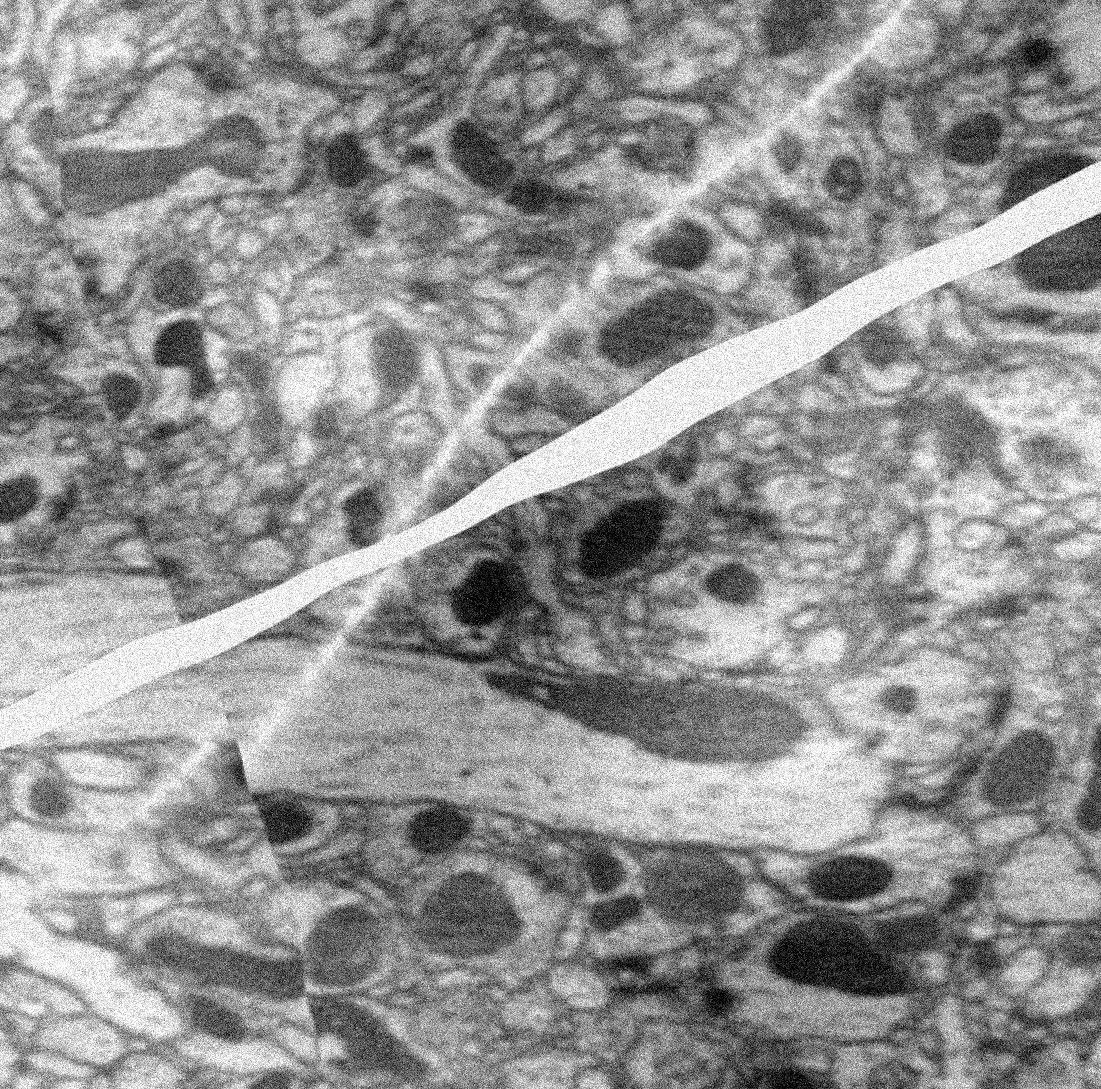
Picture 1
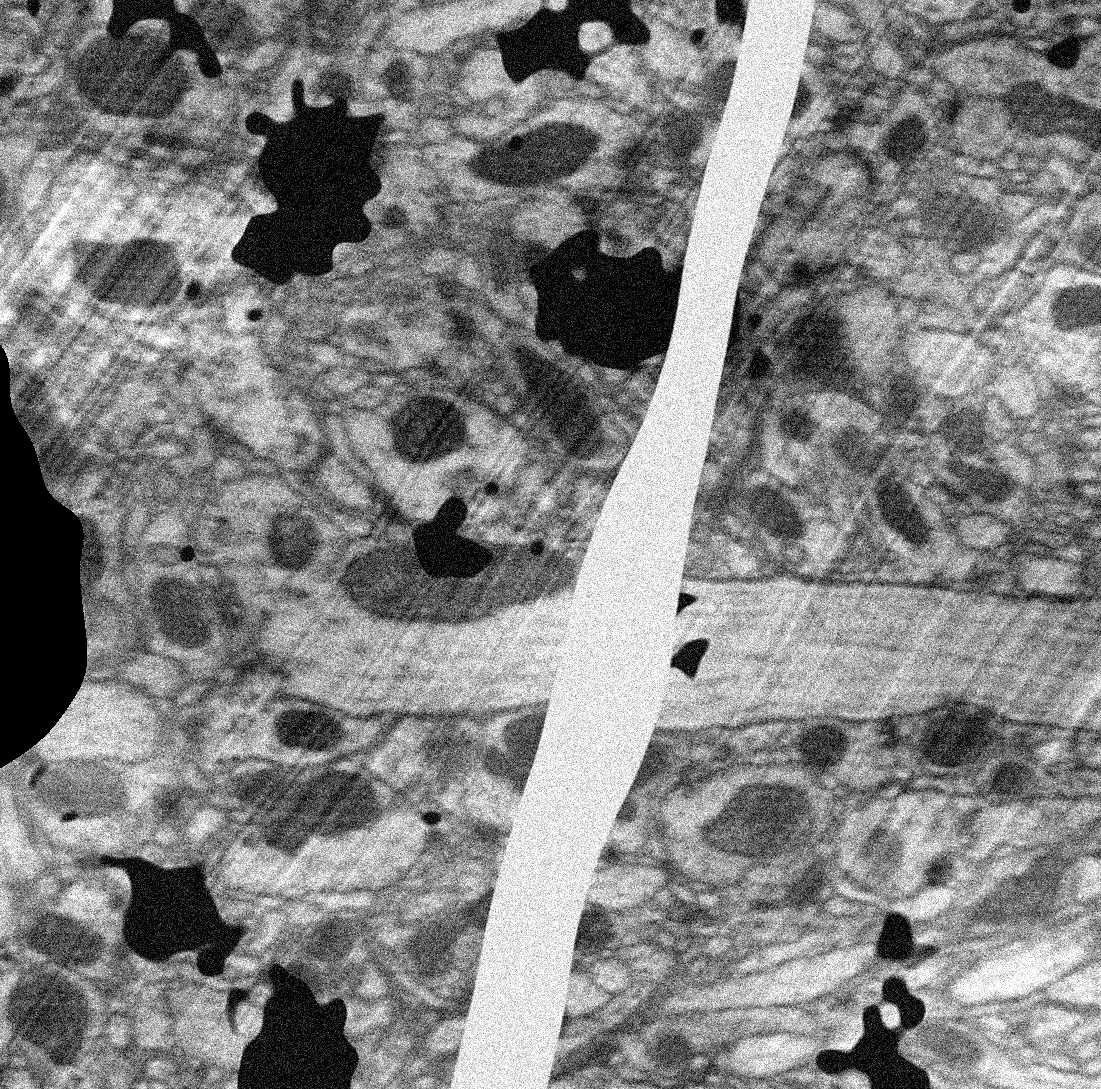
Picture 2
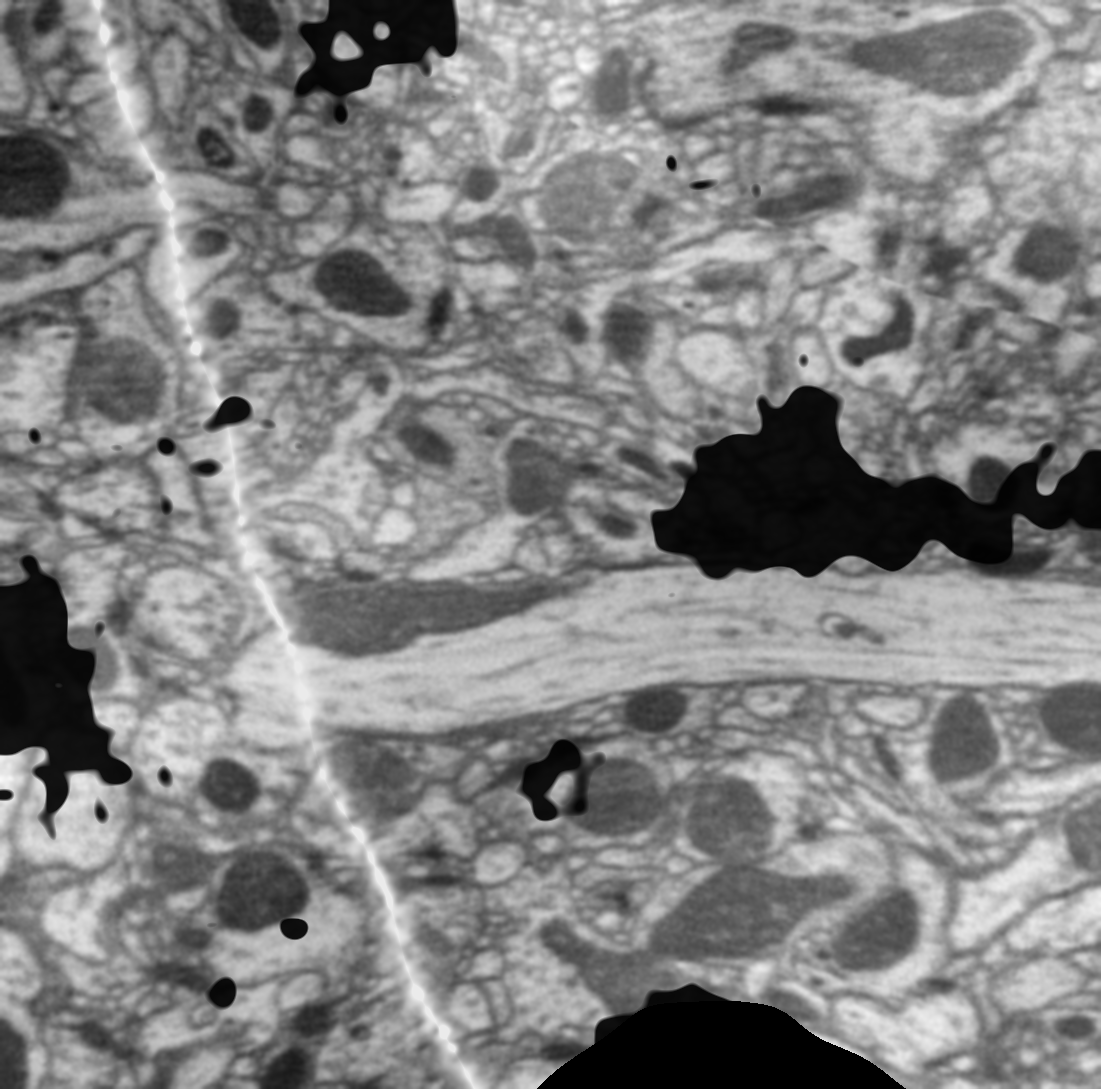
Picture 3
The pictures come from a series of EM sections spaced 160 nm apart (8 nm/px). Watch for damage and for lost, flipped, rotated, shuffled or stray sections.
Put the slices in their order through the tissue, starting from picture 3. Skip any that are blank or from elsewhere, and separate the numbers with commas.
3, 1, 2

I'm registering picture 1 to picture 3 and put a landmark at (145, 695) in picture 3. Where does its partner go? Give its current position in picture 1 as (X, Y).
(951, 800)

